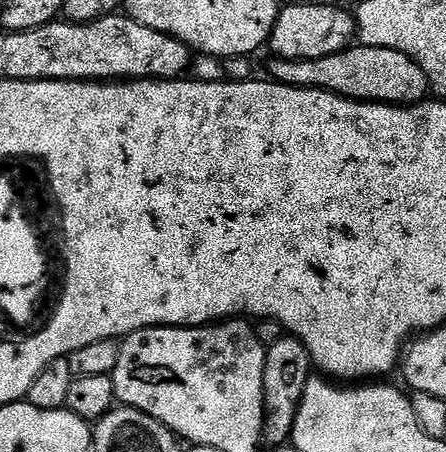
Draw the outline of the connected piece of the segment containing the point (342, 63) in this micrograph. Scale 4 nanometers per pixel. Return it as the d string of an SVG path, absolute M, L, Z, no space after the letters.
M352 44L340 53L330 53L316 61L284 61L272 60L270 80L279 82L280 85L296 85L298 89L328 89L342 97L348 97L354 101L379 101L382 105L415 105L428 96L429 86L425 71L396 49L385 47L369 47L368 45Z

